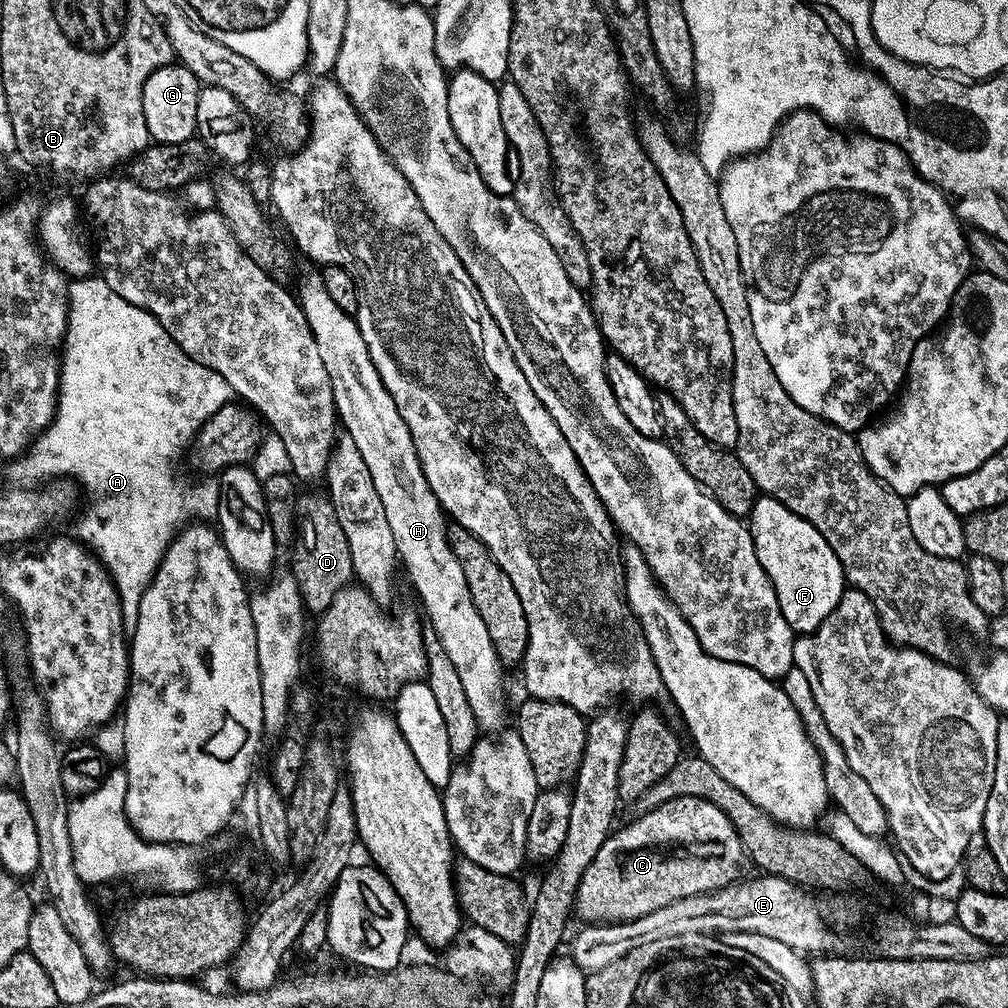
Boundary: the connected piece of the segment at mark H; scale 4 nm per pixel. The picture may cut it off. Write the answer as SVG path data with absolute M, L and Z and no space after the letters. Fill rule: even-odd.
M319 271L310 273L301 282L298 303L314 334L314 342L318 342L322 366L326 366L339 427L354 438L354 446L358 446L366 470L370 470L374 490L378 490L382 510L386 510L386 519L394 534L399 563L402 568L404 564L413 590L420 595L420 604L428 615L427 623L438 634L442 650L446 650L462 680L462 690L466 690L466 702L470 702L470 710L474 710L477 725L488 731L485 733L499 733L505 727L500 655L490 638L490 630L486 630L486 622L482 622L482 614L478 614L474 606L474 598L470 598L466 574L462 574L462 566L458 566L458 558L454 558L454 550L450 550L448 528L444 524L446 516L426 482L414 438L406 422L402 422L402 414L398 414L398 406L394 406L394 398L390 398L370 358L370 350L355 319L330 302Z

